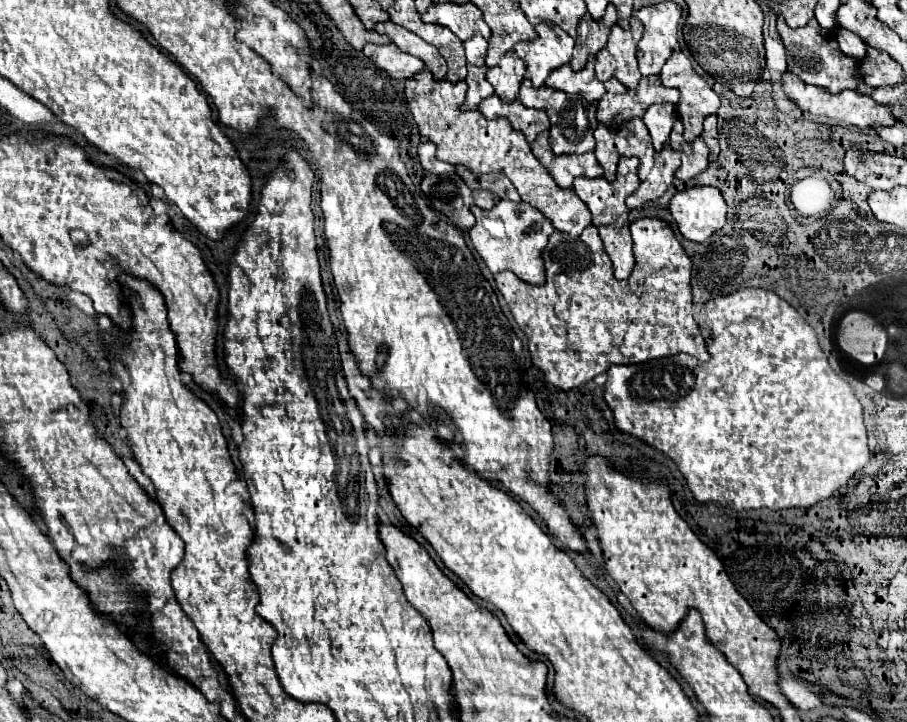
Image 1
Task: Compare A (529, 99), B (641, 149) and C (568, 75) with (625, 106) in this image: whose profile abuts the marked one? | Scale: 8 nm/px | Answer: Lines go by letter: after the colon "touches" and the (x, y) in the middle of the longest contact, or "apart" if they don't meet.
A: touches (597, 111)
B: touches (621, 122)
C: touches (604, 93)

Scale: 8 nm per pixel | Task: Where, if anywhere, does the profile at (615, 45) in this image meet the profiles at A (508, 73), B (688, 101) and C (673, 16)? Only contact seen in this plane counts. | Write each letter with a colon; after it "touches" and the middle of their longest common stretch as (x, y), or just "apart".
A: apart
B: apart
C: touches (637, 43)

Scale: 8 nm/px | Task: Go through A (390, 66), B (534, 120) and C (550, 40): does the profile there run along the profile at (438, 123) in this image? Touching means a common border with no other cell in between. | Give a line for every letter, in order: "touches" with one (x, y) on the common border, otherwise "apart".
A: touches (415, 74)
B: touches (503, 117)
C: apart

